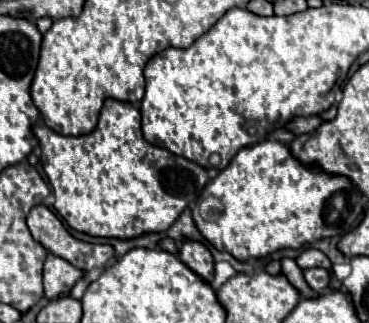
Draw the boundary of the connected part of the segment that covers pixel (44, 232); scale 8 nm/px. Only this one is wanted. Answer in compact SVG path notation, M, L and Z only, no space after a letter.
M36 205L28 213L28 227L32 237L50 253L66 259L82 271L104 267L114 257L114 247L108 243L86 243L72 237L46 205Z

